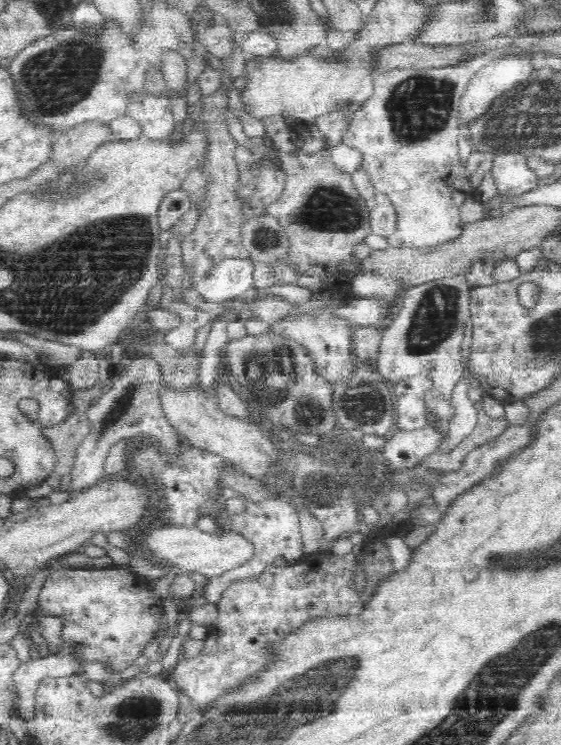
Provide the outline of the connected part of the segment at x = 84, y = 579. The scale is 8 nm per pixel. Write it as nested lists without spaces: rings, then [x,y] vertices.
[[[121,565],[109,566],[106,568],[95,568],[95,567],[72,567],[68,569],[60,569],[48,576],[43,577],[43,587],[39,592],[39,600],[38,605],[39,610],[41,610],[42,614],[56,616],[58,620],[62,622],[62,631],[61,631],[61,639],[64,640],[72,649],[73,657],[79,666],[79,674],[84,674],[81,672],[81,668],[86,668],[86,666],[90,666],[90,664],[99,664],[100,668],[103,668],[105,672],[108,672],[108,675],[120,676],[120,675],[129,675],[135,671],[134,662],[141,658],[144,655],[144,650],[146,650],[146,646],[154,640],[159,632],[160,626],[162,626],[162,622],[165,622],[166,618],[164,618],[164,606],[162,605],[162,598],[160,596],[156,596],[154,594],[154,590],[152,590],[152,582],[148,580],[144,575],[140,573],[130,571],[129,567],[124,567]]]

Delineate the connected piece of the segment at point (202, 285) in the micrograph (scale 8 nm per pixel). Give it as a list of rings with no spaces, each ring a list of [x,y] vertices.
[[[228,257],[208,268],[195,289],[210,302],[224,302],[254,285],[254,262],[248,257]]]

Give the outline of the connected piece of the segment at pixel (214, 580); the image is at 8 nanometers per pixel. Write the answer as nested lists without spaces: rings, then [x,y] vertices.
[[[281,498],[266,500],[243,499],[242,510],[230,512],[226,507],[221,511],[221,515],[216,517],[216,523],[221,530],[234,531],[250,539],[254,543],[255,554],[252,560],[246,562],[242,568],[232,569],[215,577],[208,578],[207,588],[204,597],[207,601],[215,603],[220,598],[220,593],[232,583],[233,580],[252,578],[260,576],[264,569],[270,566],[276,556],[284,556],[285,560],[291,564],[303,560],[303,542],[301,541],[301,530],[299,529],[298,513],[293,502]]]

